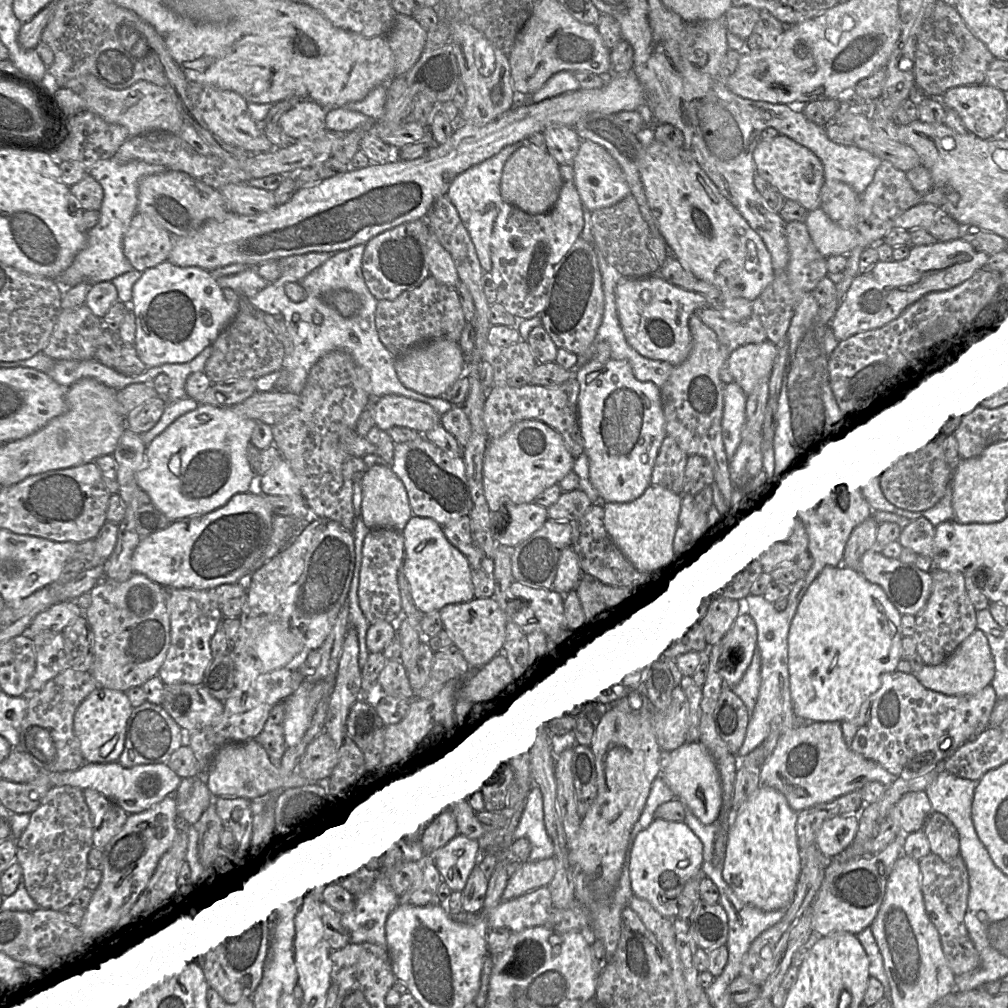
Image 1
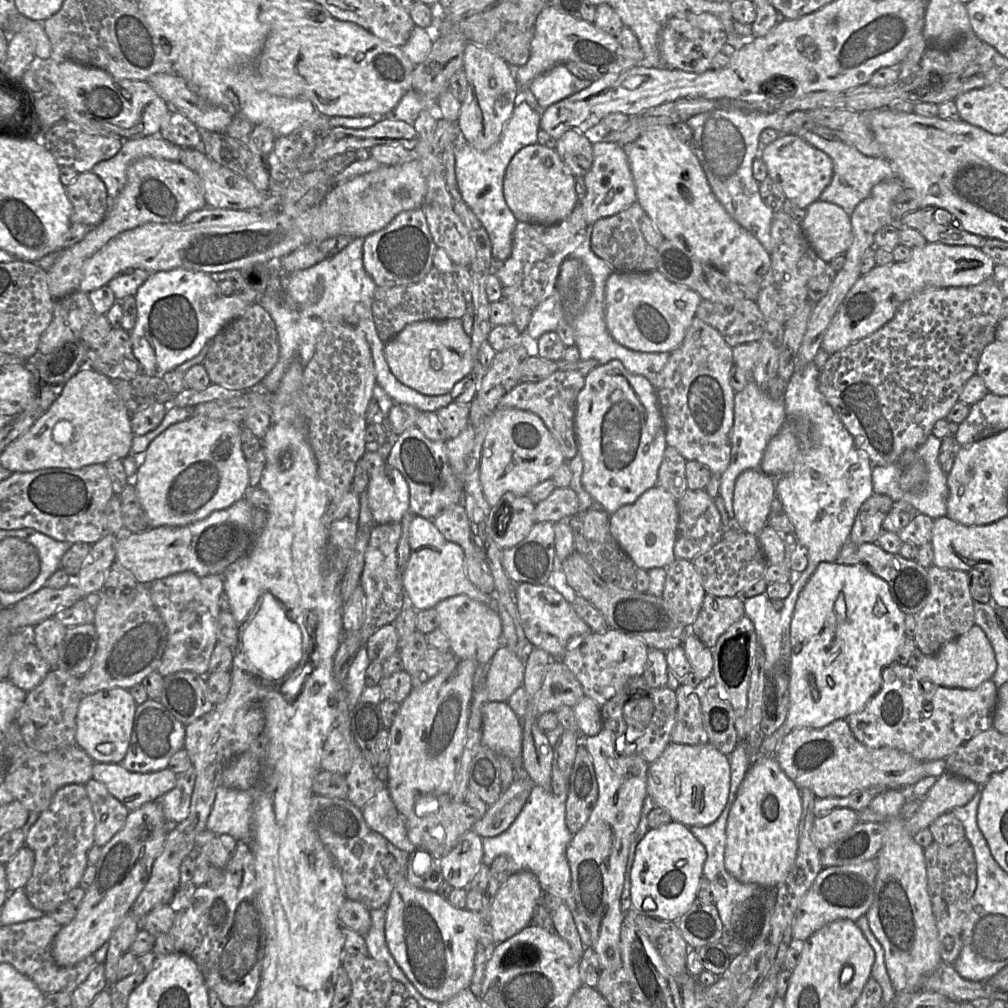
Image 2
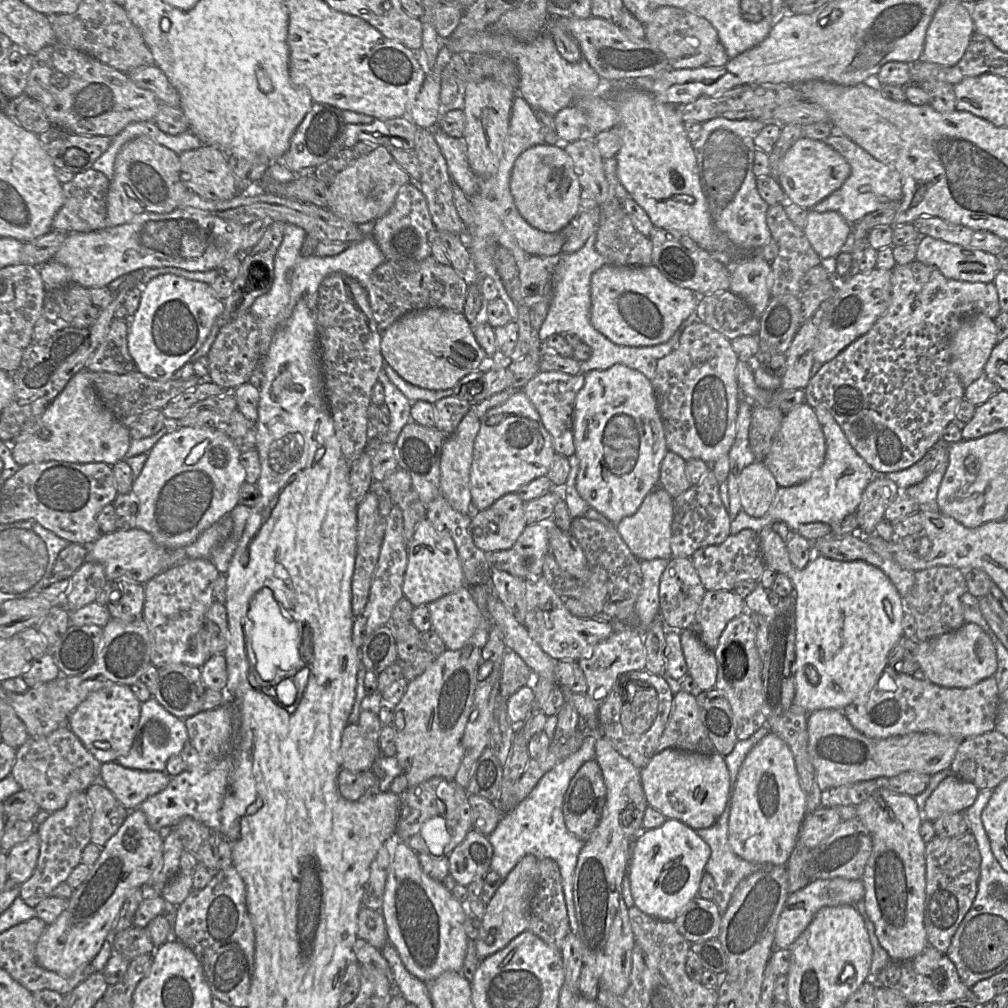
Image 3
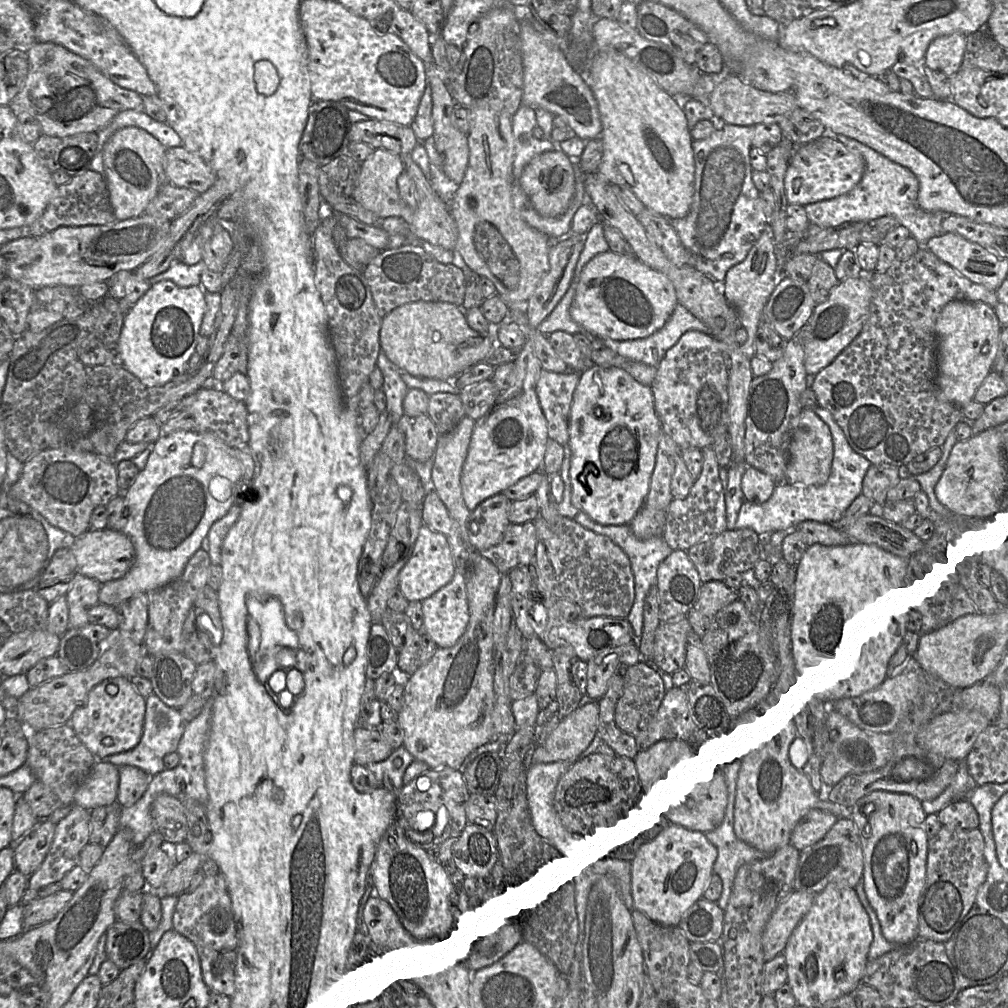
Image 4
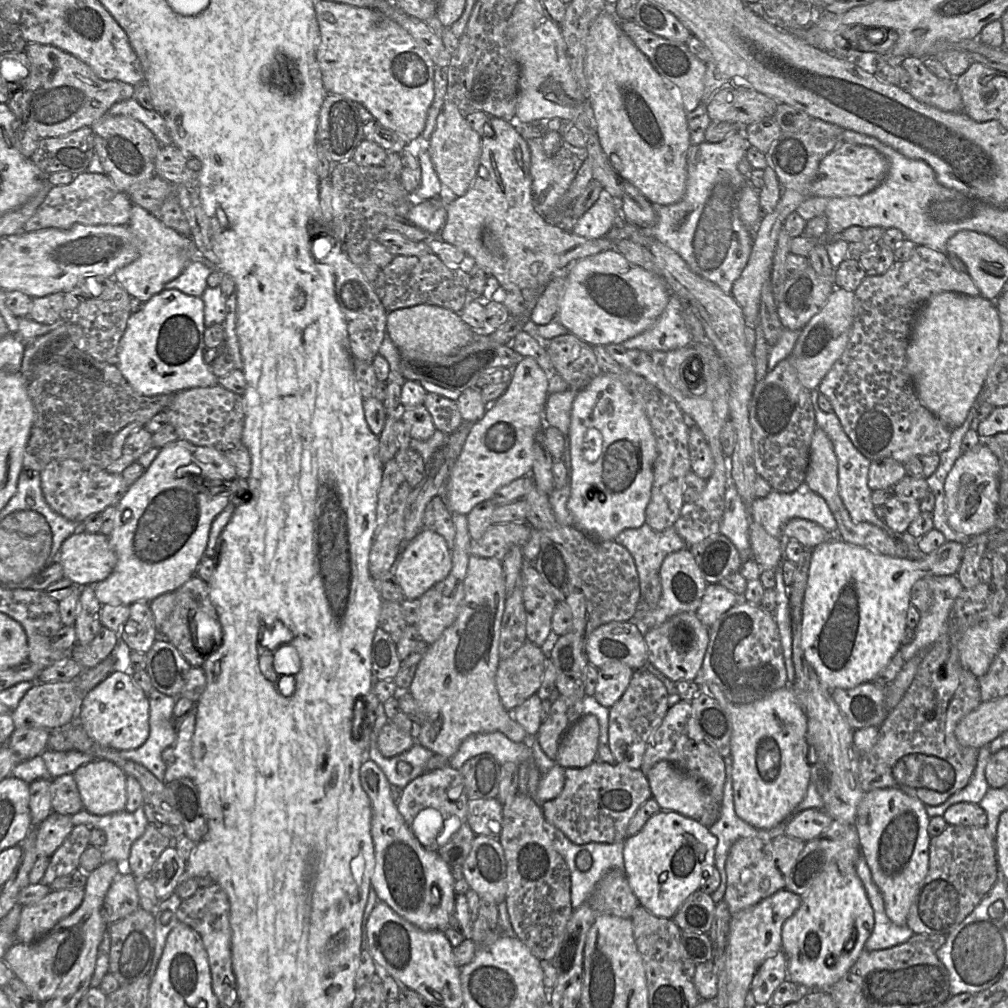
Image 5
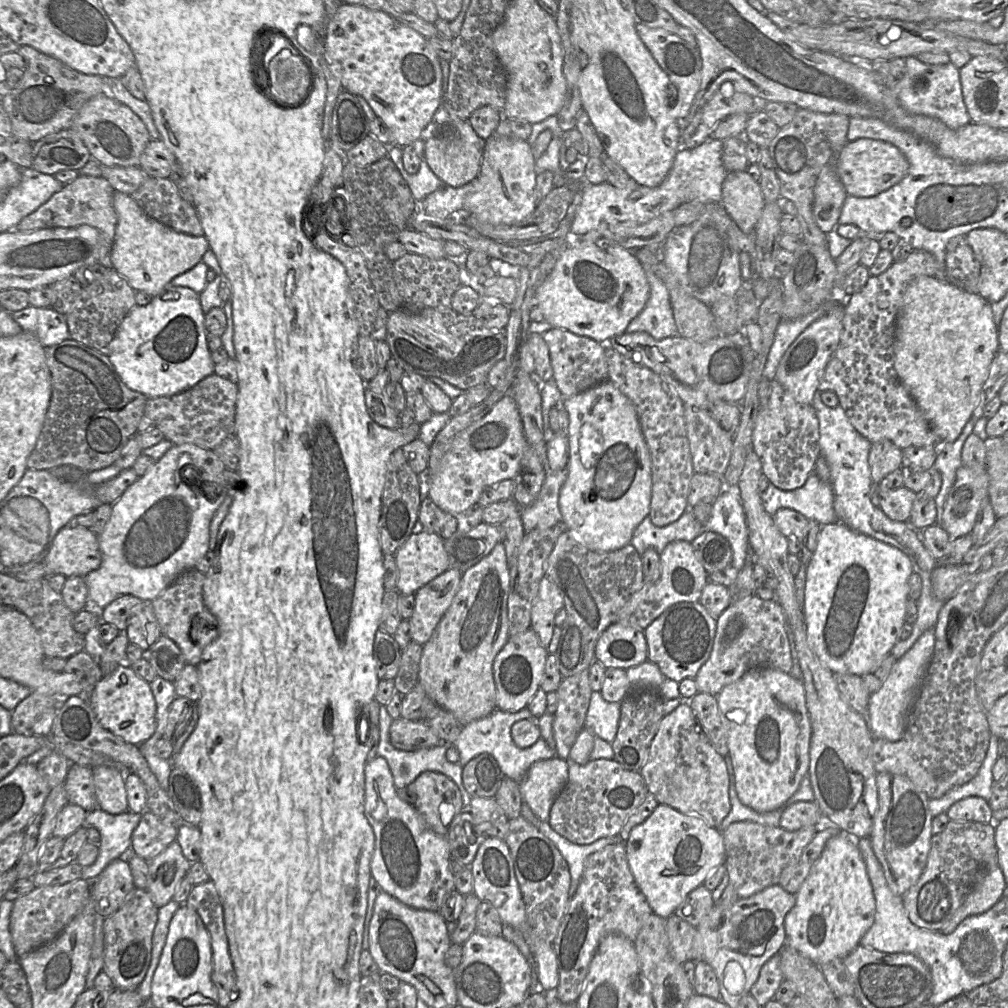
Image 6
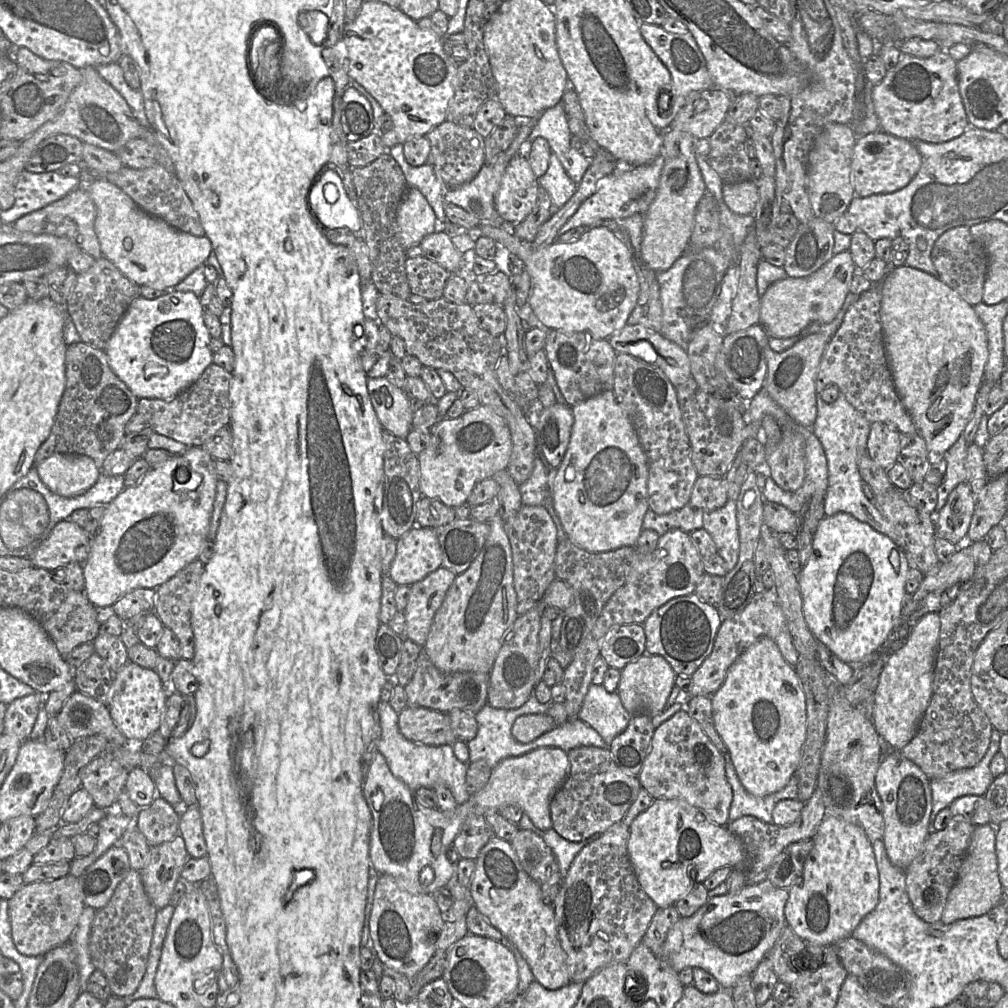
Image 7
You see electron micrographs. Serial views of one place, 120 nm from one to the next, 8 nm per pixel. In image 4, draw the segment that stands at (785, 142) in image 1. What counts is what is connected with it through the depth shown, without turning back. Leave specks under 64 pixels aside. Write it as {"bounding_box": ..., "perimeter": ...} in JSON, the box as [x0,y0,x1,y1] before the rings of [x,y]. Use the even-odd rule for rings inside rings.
{"bounding_box":[784,135,863,205],"perimeter":[[[823,135],[801,146],[796,146],[788,163],[784,189],[789,204],[802,205],[828,200],[851,191],[862,179],[863,159],[834,138]]]}

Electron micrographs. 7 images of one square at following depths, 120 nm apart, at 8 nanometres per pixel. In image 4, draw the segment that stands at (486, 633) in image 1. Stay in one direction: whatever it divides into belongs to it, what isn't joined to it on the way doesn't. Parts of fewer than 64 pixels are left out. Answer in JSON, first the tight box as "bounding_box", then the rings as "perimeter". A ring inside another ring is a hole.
{"bounding_box":[423,571,469,647],"perimeter":[[[456,571],[452,580],[423,600],[423,629],[438,647],[456,644],[469,622],[469,606],[466,592],[467,573]]]}

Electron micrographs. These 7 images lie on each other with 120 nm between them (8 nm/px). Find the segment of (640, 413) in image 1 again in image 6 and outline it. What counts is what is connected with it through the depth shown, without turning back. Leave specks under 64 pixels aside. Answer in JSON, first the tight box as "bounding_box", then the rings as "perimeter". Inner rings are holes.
{"bounding_box":[558,380,652,552],"perimeter":[[[610,380],[564,398],[563,405],[569,416],[569,459],[568,476],[558,501],[562,521],[586,548],[597,552],[618,550],[631,543],[634,530],[649,515],[652,495],[651,457],[636,409]]]}

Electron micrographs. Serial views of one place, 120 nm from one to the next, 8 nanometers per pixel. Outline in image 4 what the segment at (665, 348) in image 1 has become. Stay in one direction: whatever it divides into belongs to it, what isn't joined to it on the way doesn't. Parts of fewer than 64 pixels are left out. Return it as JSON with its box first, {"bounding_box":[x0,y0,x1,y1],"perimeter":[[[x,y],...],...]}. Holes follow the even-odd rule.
{"bounding_box":[570,250,677,341],"perimeter":[[[609,250],[593,257],[582,269],[570,316],[590,337],[625,341],[648,337],[662,328],[677,304],[674,286],[664,274],[645,265],[634,255],[620,255]]]}

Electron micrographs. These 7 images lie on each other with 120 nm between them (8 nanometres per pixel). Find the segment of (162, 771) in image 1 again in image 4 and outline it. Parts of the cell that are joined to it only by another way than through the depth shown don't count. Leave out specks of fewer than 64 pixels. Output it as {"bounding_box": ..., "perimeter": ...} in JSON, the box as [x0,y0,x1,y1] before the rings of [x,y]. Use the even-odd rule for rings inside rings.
{"bounding_box":[116,766,151,807],"perimeter":[[[121,766],[116,801],[121,807],[132,806],[147,789],[151,775],[135,766]]]}

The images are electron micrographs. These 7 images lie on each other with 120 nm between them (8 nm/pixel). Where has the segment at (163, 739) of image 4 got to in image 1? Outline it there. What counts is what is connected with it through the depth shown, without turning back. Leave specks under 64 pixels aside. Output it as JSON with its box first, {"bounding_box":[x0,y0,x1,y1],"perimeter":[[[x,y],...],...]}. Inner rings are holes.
{"bounding_box":[117,702,186,768],"perimeter":[[[145,702],[133,708],[126,724],[124,748],[117,762],[124,768],[166,763],[171,754],[186,743],[185,732],[161,705]]]}

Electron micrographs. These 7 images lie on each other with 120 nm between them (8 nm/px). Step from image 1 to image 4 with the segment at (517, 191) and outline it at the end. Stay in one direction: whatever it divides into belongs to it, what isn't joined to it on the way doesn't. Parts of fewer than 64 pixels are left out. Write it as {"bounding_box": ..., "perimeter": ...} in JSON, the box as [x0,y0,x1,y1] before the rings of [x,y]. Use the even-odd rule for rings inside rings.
{"bounding_box":[520,150,575,217],"perimeter":[[[562,150],[535,156],[523,169],[520,185],[534,209],[543,217],[557,217],[568,209],[575,190],[575,176],[570,157]]]}

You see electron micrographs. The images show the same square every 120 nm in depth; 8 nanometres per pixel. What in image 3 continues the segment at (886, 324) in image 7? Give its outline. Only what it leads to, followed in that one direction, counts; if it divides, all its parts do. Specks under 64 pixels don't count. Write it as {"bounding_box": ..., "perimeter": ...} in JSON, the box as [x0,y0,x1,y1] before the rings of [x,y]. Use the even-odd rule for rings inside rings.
{"bounding_box":[950,313,997,389],"perimeter":[[[978,313],[963,317],[950,337],[951,363],[964,389],[984,373],[997,340],[995,320]]]}

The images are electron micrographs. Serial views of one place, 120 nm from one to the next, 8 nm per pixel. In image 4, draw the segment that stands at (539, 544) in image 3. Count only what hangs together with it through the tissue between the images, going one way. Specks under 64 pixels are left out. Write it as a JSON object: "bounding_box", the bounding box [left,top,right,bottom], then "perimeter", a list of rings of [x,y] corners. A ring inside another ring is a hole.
{"bounding_box":[477,522,537,574],"perimeter":[[[533,522],[509,524],[503,540],[486,550],[477,551],[490,560],[501,574],[507,574],[518,566],[533,566],[537,546]]]}

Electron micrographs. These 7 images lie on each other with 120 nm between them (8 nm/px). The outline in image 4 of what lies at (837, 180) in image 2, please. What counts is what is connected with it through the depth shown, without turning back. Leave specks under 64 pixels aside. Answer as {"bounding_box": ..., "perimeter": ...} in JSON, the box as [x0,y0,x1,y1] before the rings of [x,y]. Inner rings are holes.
{"bounding_box":[803,134,950,246],"perimeter":[[[834,134],[834,138],[863,159],[864,173],[860,182],[851,191],[803,206],[810,224],[825,229],[840,226],[845,222],[873,222],[883,216],[893,216],[900,225],[909,230],[921,246],[925,246],[929,239],[943,233],[942,220],[950,214],[921,209],[917,201],[919,181],[913,172],[857,140],[841,134]]]}

